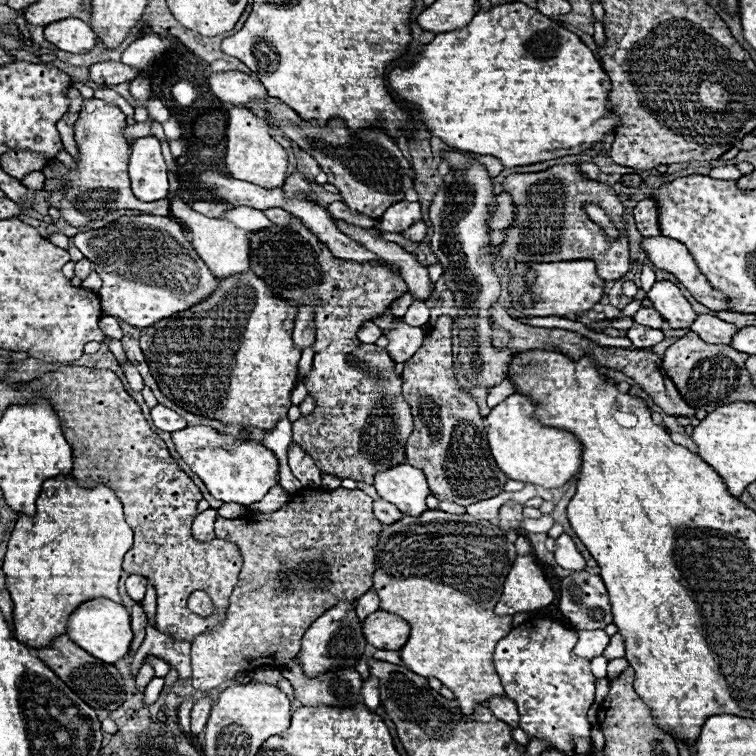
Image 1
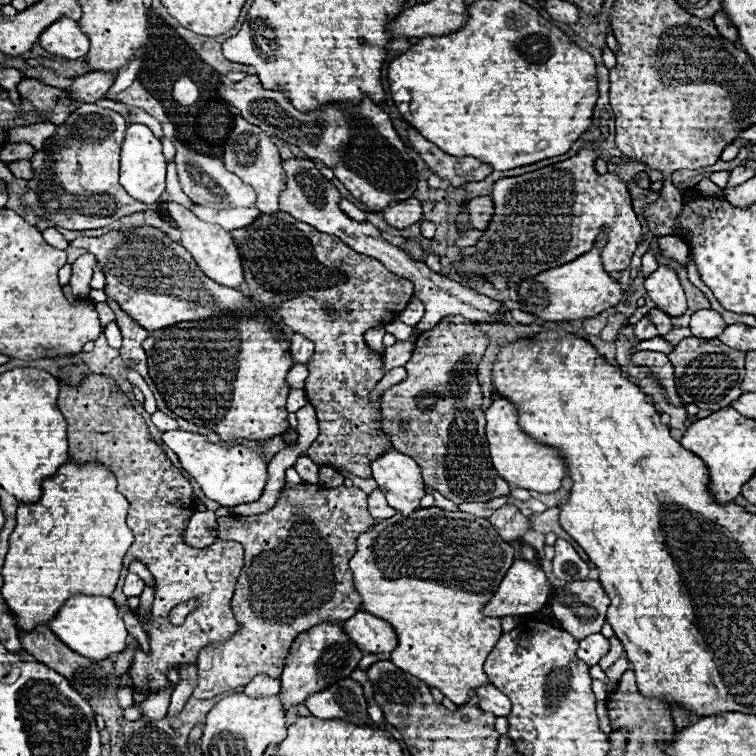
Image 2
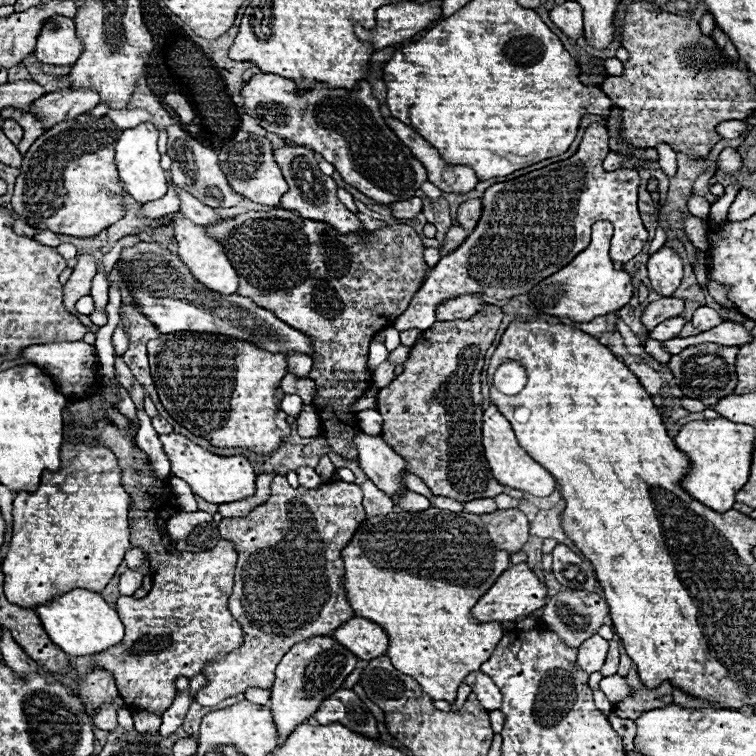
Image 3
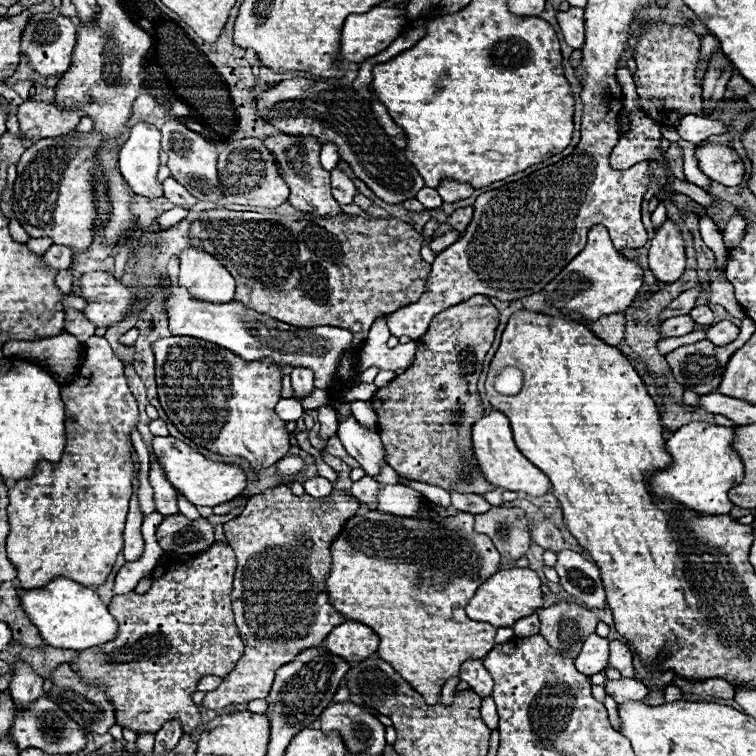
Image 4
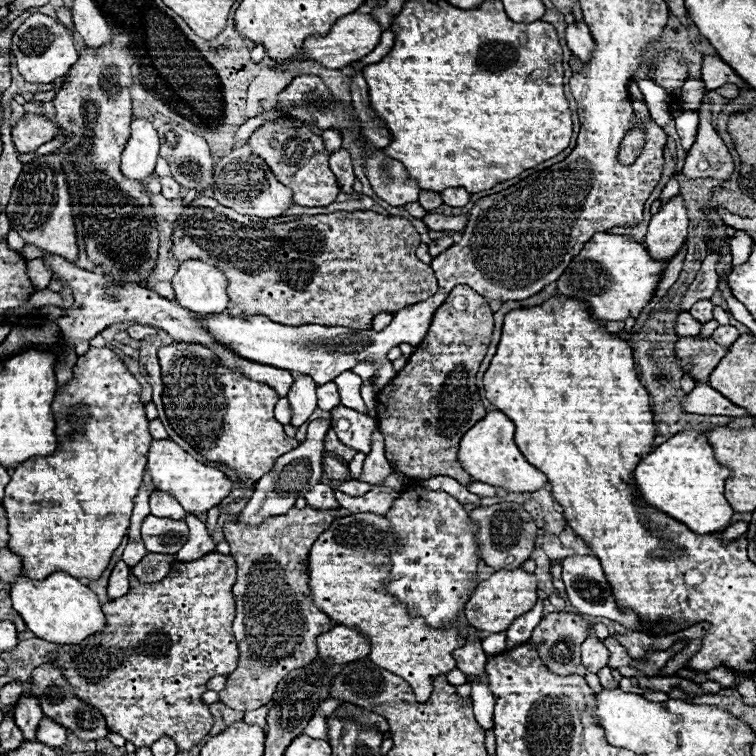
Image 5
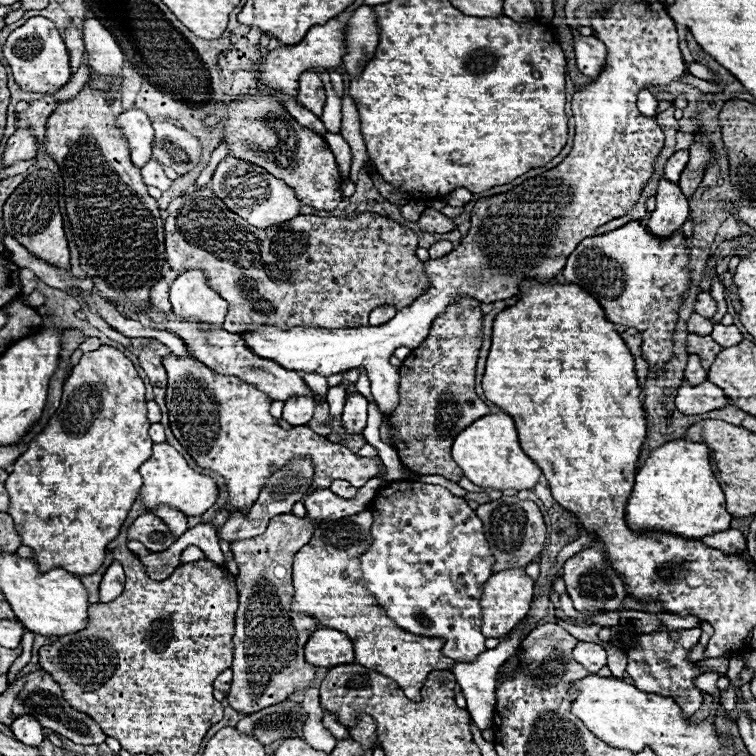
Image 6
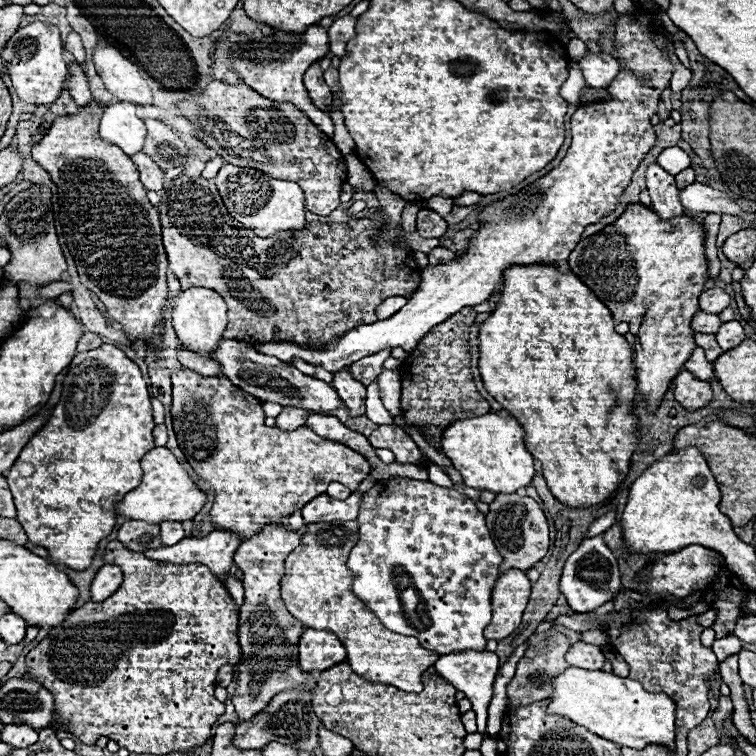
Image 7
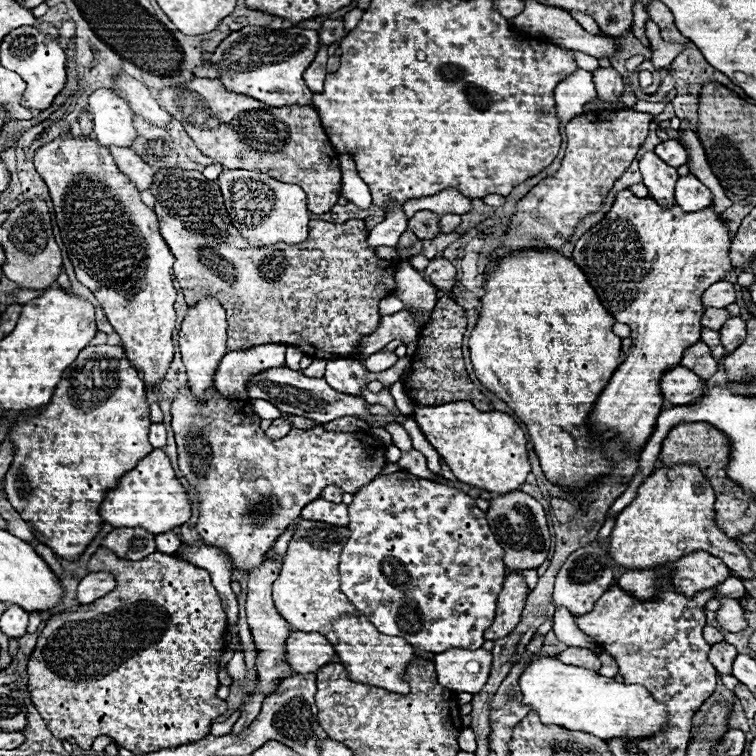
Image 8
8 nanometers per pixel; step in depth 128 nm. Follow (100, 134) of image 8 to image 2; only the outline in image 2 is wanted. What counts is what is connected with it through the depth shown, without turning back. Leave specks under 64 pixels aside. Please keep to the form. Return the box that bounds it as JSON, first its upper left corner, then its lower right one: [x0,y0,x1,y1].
[120,123,166,204]

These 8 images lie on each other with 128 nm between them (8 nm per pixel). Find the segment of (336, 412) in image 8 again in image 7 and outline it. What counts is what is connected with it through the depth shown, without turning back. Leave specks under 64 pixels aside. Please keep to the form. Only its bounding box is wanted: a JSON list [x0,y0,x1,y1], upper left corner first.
[208,338,344,412]

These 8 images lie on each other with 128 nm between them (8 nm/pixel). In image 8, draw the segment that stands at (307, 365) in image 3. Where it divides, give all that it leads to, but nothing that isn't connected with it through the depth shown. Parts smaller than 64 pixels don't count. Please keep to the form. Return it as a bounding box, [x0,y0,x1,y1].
[266,418,290,440]

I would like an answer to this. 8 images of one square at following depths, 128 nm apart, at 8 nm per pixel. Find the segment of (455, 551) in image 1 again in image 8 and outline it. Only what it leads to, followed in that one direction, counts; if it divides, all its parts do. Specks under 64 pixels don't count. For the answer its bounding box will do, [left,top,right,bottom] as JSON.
[274,520,416,694]

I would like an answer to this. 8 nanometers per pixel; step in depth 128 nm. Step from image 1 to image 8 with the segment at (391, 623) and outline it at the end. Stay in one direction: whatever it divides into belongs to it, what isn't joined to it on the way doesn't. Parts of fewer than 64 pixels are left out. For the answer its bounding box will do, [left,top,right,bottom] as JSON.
[286,632,336,674]

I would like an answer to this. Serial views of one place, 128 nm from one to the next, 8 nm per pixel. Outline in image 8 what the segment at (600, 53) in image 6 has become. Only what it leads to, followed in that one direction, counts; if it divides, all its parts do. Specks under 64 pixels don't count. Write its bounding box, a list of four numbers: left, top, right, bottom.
[592,66,624,102]

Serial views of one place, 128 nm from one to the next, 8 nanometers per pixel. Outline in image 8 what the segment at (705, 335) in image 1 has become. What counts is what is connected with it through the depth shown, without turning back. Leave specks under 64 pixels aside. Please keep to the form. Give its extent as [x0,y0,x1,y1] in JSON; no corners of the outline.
[702,282,736,308]

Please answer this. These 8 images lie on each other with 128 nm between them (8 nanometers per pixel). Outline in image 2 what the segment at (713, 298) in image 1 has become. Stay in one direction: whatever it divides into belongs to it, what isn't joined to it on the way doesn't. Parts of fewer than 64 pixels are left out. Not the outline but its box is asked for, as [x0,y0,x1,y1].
[656,236,688,266]

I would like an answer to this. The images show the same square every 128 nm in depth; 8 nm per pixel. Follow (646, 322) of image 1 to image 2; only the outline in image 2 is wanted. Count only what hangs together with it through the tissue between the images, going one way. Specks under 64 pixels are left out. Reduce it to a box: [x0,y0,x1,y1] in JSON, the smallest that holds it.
[646,308,672,336]

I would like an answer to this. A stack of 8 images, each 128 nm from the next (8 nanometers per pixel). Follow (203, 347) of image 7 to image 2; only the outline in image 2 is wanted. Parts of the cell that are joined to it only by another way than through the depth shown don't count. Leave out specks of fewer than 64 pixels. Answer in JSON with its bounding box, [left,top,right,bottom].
[166,202,244,288]

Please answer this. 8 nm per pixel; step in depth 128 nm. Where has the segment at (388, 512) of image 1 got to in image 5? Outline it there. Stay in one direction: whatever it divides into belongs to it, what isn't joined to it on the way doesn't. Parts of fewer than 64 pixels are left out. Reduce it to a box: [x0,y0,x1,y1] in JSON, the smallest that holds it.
[338,480,372,496]

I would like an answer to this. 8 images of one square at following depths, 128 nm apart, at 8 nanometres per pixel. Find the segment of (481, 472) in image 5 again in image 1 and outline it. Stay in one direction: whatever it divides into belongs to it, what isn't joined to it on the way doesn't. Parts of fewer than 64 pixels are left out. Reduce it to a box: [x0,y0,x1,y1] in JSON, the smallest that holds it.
[486,392,580,488]

